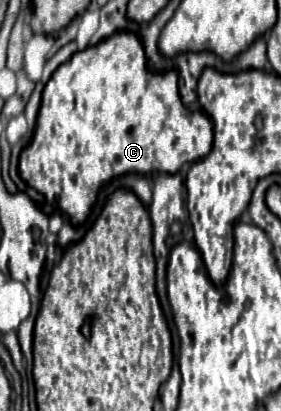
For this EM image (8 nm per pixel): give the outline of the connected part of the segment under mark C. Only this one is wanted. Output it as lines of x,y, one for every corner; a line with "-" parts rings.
114,33
62,63
42,91
42,105
34,139
20,153
20,177
28,187
44,195
44,201
56,207
72,225
82,225
96,203
98,191
110,179
124,173
178,173
184,163
206,157
212,145
210,119
200,119
200,127
192,121
178,93
178,73
152,73
146,67
142,43
132,33

